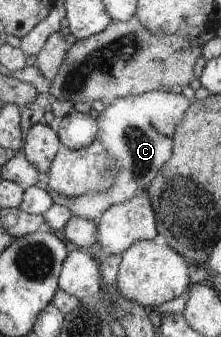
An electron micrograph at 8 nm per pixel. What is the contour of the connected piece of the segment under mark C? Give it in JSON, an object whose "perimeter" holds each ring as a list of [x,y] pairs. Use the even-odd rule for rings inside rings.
{"perimeter":[[[156,90],[139,96],[128,96],[116,100],[104,111],[95,114],[98,124],[97,139],[105,144],[106,149],[115,157],[115,180],[112,187],[104,194],[86,194],[78,197],[61,196],[45,183],[43,178],[38,185],[52,196],[56,204],[67,207],[74,216],[98,220],[108,208],[134,199],[146,191],[160,167],[173,154],[173,133],[178,122],[192,102],[182,94]]]}

